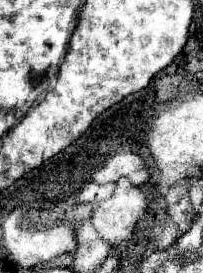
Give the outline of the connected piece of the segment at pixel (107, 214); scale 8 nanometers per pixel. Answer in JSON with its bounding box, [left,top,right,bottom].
[92,177,148,247]

